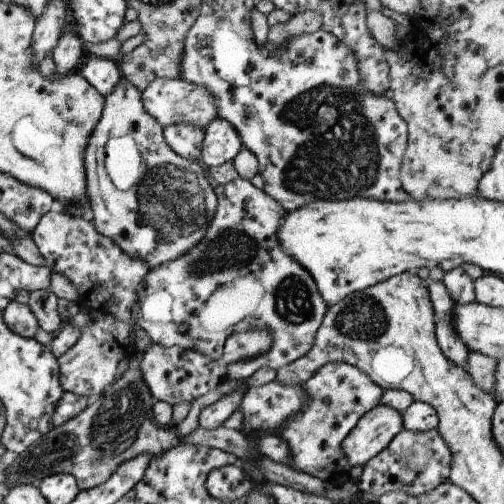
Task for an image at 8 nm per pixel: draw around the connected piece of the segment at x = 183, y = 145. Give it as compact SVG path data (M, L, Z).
M178 123L163 127L165 141L182 158L196 161L201 158L205 128L190 123Z

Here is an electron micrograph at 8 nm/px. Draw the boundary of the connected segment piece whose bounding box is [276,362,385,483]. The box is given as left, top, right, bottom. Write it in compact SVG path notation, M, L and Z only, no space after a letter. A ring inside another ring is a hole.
M339 362L323 364L306 382L301 384L301 387L307 398L305 407L293 419L286 421L279 430L279 434L276 434L289 446L294 468L327 483L344 477L347 482L358 483L360 477L352 478L354 466L348 462L342 443L362 416L381 403L385 390L358 367Z

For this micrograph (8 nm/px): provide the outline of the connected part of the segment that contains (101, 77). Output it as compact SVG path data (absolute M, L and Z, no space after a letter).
M91 56L78 72L100 93L106 96L122 78L118 73L118 66L111 59Z

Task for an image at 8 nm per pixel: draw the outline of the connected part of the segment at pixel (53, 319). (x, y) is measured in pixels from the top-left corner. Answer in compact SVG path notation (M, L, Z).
M40 289L29 293L27 305L37 318L39 328L47 333L56 334L65 324L57 309L58 299L54 289Z

